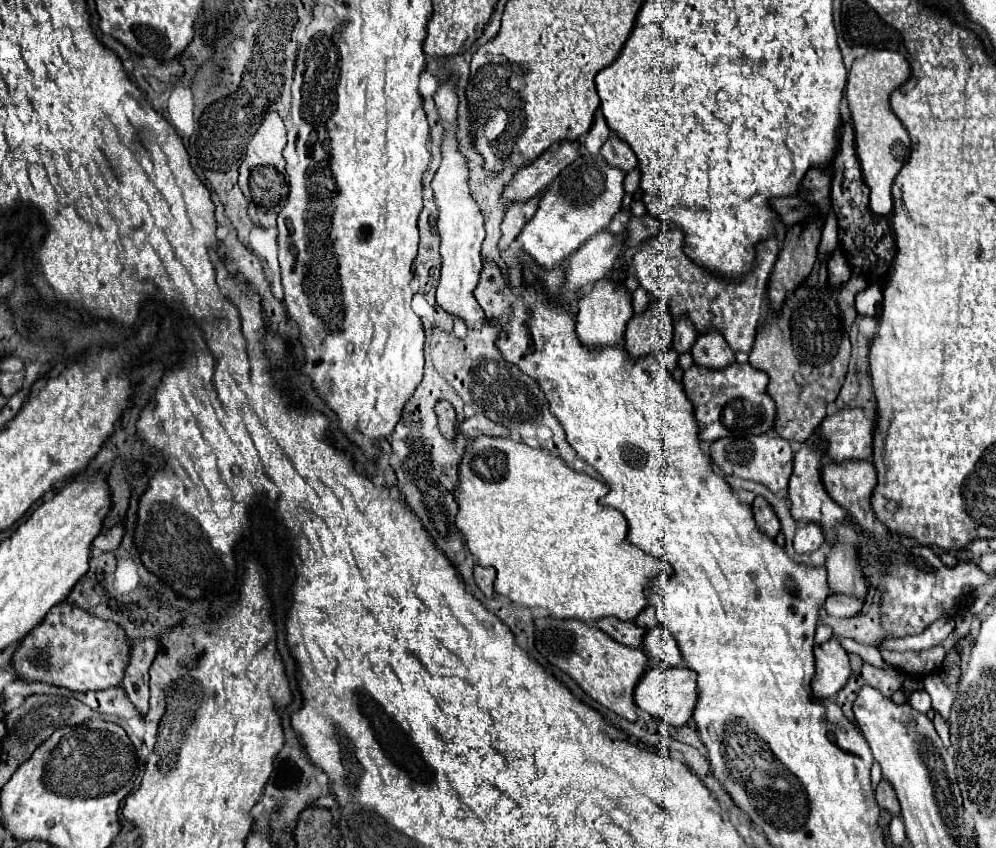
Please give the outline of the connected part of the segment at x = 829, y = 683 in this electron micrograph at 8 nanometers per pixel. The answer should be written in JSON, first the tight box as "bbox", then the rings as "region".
{"bbox":[812,639,850,699],"region":[[[830,639],[824,645],[814,647],[816,675],[812,677],[812,693],[816,699],[832,699],[850,679],[848,653],[838,641]]]}

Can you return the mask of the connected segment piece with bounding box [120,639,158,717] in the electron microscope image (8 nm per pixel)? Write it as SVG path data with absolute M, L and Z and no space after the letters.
M148 639L140 641L132 647L130 651L130 661L124 669L124 679L122 679L122 689L126 691L126 697L130 703L136 707L136 711L146 717L148 713L148 669L158 653L158 641Z

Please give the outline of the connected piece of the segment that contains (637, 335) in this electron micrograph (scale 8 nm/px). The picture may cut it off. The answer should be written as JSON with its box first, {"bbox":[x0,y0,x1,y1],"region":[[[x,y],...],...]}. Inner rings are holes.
{"bbox":[624,303,674,361],"region":[[[658,303],[638,317],[632,317],[624,335],[624,349],[636,361],[644,355],[654,355],[672,347],[674,327],[672,317]]]}

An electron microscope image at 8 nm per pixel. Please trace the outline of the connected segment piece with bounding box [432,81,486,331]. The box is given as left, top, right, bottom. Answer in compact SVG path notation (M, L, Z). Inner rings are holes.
M446 81L442 83L436 93L434 93L434 101L436 107L442 115L444 121L444 129L446 129L446 137L442 141L442 165L434 175L432 181L432 189L436 195L436 205L440 209L438 213L438 233L442 237L440 243L440 255L442 255L442 269L440 269L440 283L436 289L436 301L438 305L452 315L454 319L462 319L466 323L466 327L472 331L474 327L486 323L486 315L482 311L482 307L478 305L476 297L474 297L474 289L478 285L480 279L480 271L482 271L482 263L480 263L480 245L484 241L484 219L480 209L476 207L466 177L468 171L464 167L464 157L456 151L456 139L454 139L454 123L456 123L456 107L458 107L458 97L456 97L456 83L454 81Z

